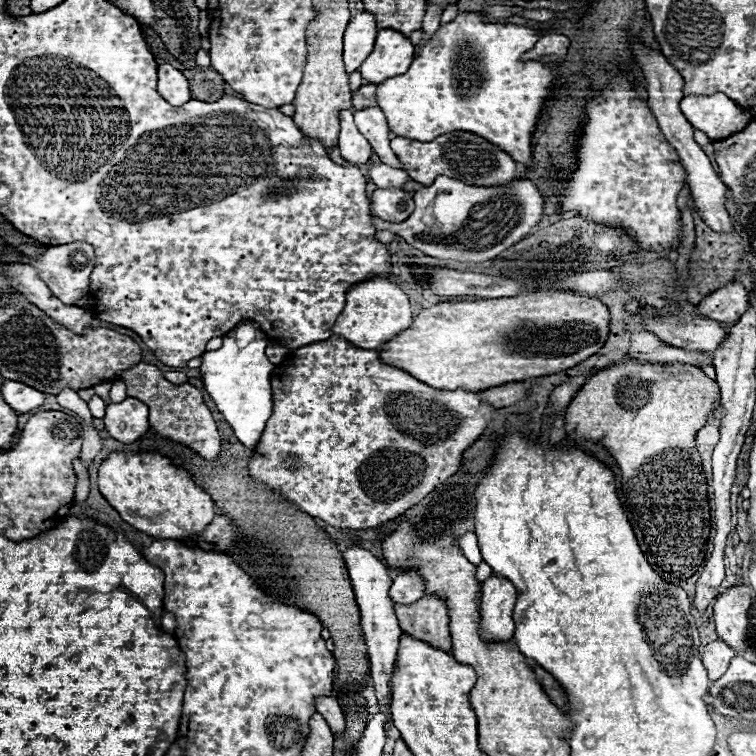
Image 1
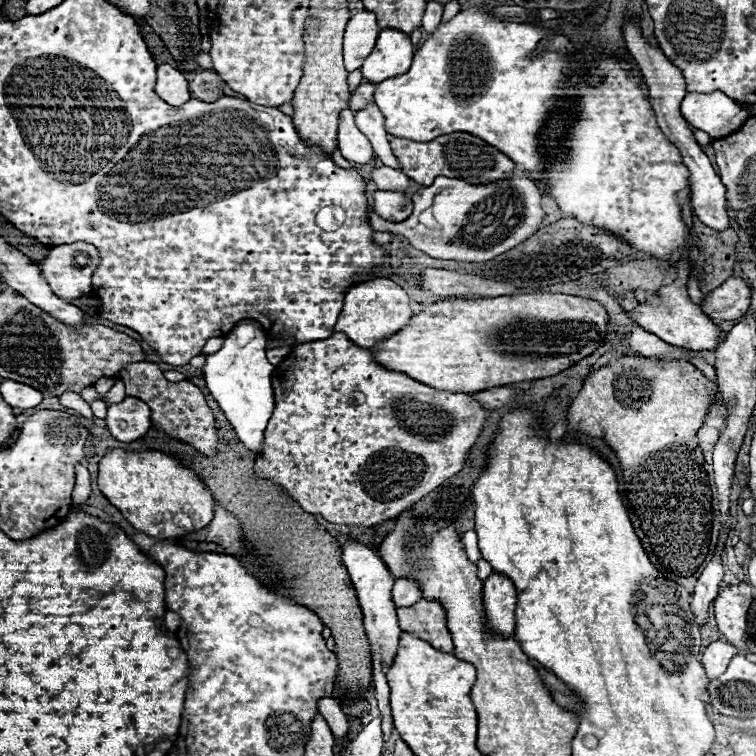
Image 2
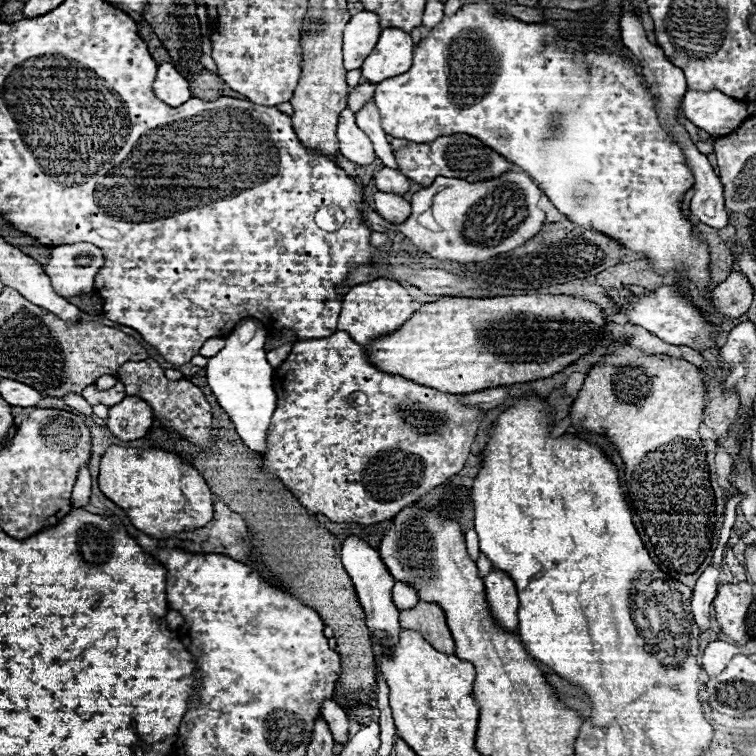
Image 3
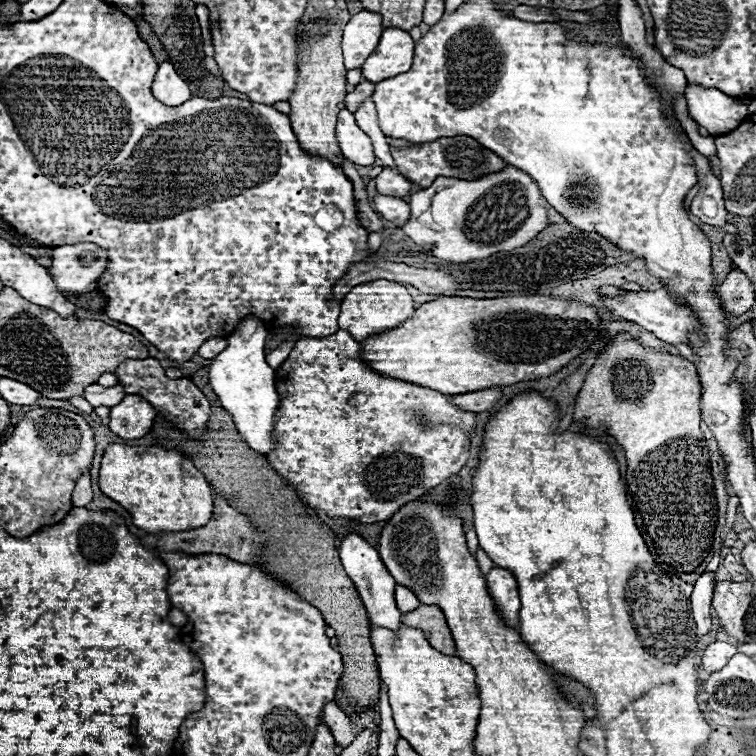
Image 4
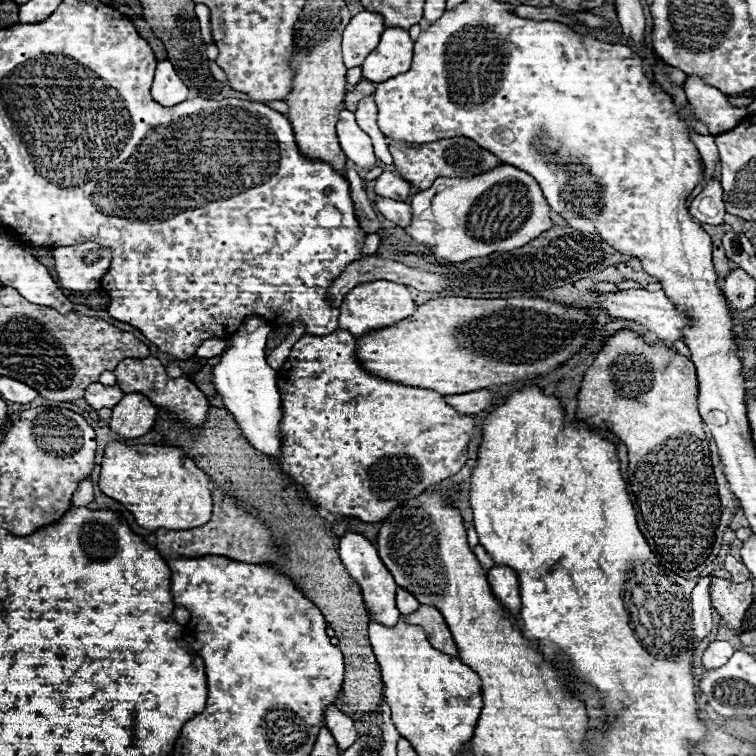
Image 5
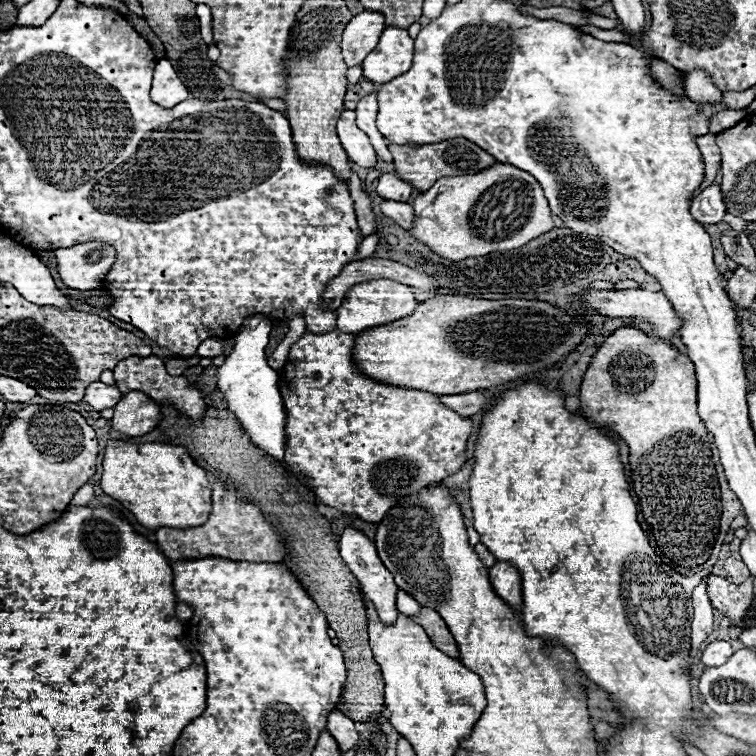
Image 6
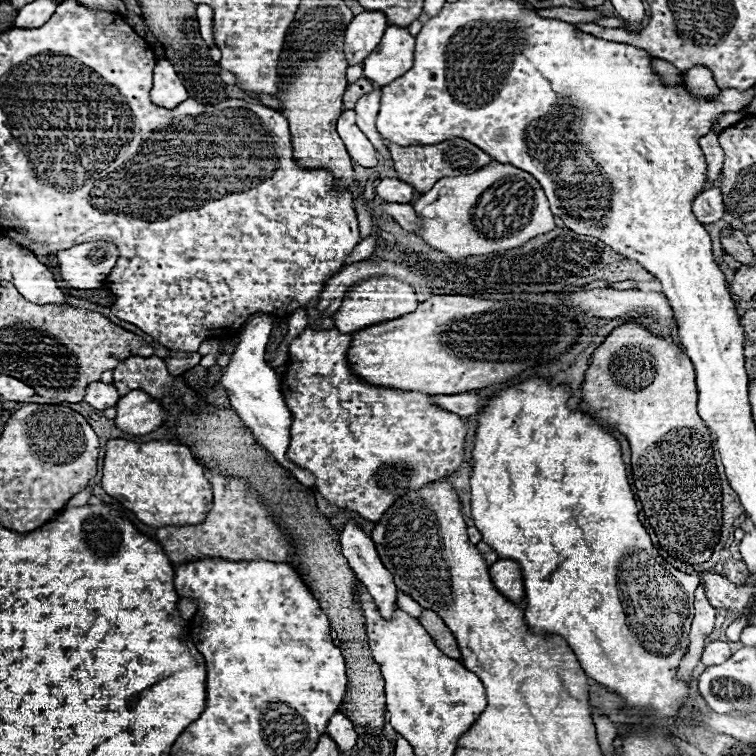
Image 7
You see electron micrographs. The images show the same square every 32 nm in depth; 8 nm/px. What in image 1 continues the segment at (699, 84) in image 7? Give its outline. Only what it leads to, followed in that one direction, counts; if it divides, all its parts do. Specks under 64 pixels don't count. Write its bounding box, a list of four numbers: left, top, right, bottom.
[680,92,750,140]

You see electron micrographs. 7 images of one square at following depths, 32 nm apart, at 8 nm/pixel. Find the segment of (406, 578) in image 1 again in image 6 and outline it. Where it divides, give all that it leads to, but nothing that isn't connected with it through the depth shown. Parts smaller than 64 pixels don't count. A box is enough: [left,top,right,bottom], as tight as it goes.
[396,590,420,616]

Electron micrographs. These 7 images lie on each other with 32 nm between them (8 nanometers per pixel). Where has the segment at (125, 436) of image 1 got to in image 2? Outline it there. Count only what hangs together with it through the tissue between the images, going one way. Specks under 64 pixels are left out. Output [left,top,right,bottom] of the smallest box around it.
[106,396,150,442]

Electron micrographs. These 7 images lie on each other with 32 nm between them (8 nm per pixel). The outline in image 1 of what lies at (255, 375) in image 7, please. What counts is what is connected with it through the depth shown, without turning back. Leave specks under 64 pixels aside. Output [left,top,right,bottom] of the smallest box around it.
[202,334,274,450]

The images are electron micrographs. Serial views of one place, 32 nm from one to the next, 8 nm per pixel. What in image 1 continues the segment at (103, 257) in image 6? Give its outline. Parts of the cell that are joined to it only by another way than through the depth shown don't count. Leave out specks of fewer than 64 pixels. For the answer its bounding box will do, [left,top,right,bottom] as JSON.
[20,242,94,306]

